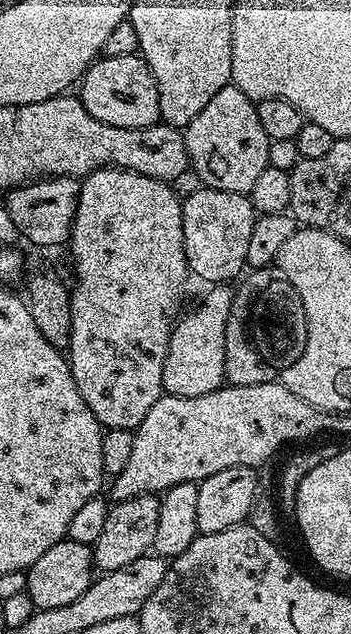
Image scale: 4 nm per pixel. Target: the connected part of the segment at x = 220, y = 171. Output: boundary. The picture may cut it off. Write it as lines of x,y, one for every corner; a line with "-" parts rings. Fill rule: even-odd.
229,84
184,127
188,163
208,189
250,195
255,181
269,165
270,138
257,117
256,103

